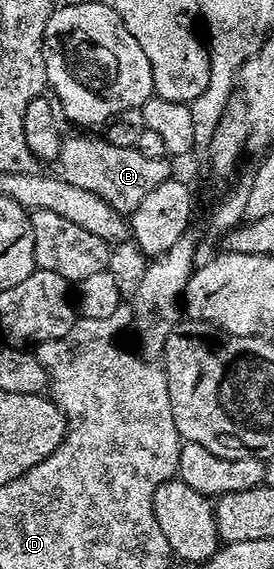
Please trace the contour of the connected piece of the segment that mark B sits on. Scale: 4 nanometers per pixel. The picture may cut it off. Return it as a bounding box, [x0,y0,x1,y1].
[59,133,171,213]

